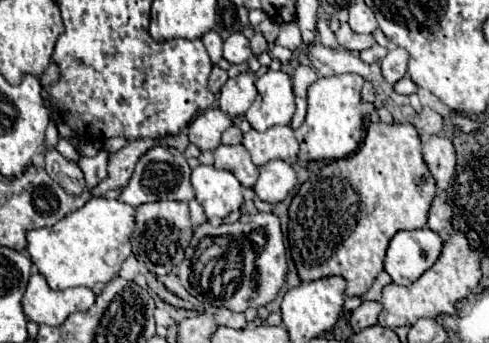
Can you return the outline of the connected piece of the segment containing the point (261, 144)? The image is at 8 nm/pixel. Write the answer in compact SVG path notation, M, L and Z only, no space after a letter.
M273 126L267 132L249 130L243 138L243 146L249 150L257 166L263 166L273 158L293 164L299 154L299 142L291 126Z

